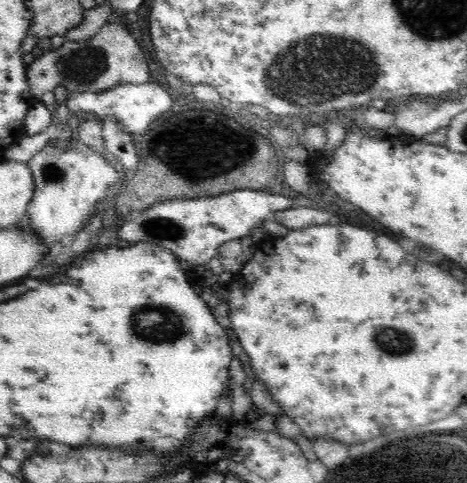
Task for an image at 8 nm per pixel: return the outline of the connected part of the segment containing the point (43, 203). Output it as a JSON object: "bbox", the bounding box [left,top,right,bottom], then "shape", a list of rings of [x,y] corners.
{"bbox":[26,139,119,246],"shape":[[[71,139],[65,148],[59,147],[56,141],[48,140],[47,144],[36,155],[30,158],[29,168],[34,176],[34,195],[28,204],[26,222],[36,235],[47,244],[47,246],[61,246],[65,238],[75,238],[83,226],[96,226],[96,220],[91,218],[95,206],[99,200],[103,200],[109,186],[117,182],[119,172],[105,159],[104,154],[99,154],[93,148],[89,148],[80,140]]]}

